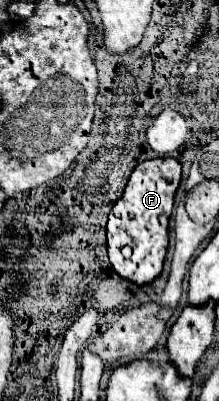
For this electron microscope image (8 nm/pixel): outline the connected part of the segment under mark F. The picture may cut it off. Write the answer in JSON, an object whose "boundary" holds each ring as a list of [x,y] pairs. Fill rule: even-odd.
{"boundary":[[[156,157],[136,165],[118,203],[108,217],[108,255],[114,271],[138,285],[154,281],[168,249],[168,221],[174,205],[174,195],[180,183],[180,161],[174,157]],[[130,249],[130,253],[126,253]]]}

